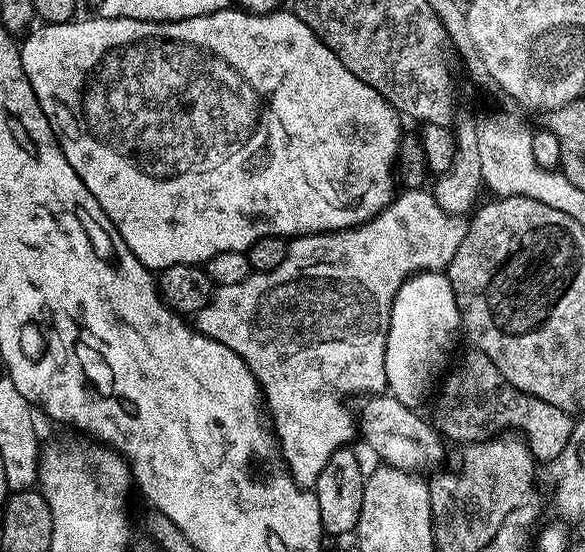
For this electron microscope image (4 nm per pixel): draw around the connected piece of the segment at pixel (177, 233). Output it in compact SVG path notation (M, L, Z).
M94 17L82 23L45 23L39 27L38 31L30 30L24 36L25 44L20 44L23 73L27 73L31 89L35 89L35 97L55 133L57 144L63 149L63 157L67 157L71 169L79 173L79 181L87 185L91 197L99 201L103 213L107 213L131 253L135 253L137 260L145 267L160 269L180 263L205 265L219 253L248 252L252 243L268 235L296 237L346 231L374 219L395 198L395 164L403 134L398 111L378 91L371 89L371 85L359 81L359 77L355 77L355 73L351 73L351 69L347 69L347 65L343 65L343 61L339 61L339 57L327 49L327 45L317 47L309 31L301 31L301 43L285 43L285 47L301 47L301 51L297 51L297 55L301 55L301 95L293 91L293 95L289 95L289 103L285 103L285 107L277 107L281 123L293 123L293 127L273 127L273 131L285 131L285 135L257 135L252 129L241 132L241 91L254 101L260 101L265 95L273 99L273 87L265 87L265 91L261 91L261 87L246 83L239 72L227 65L227 61L215 57L211 52L157 35L157 23L146 19Z

